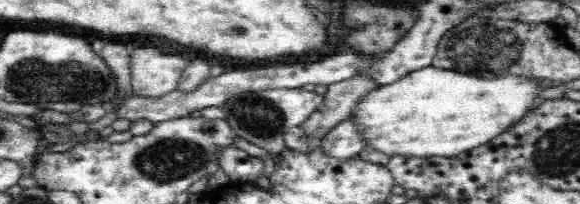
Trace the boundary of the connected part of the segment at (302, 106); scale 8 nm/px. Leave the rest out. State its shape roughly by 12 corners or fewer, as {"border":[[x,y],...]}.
{"border":[[243,92],[220,105],[239,139],[276,155],[324,96]]}

